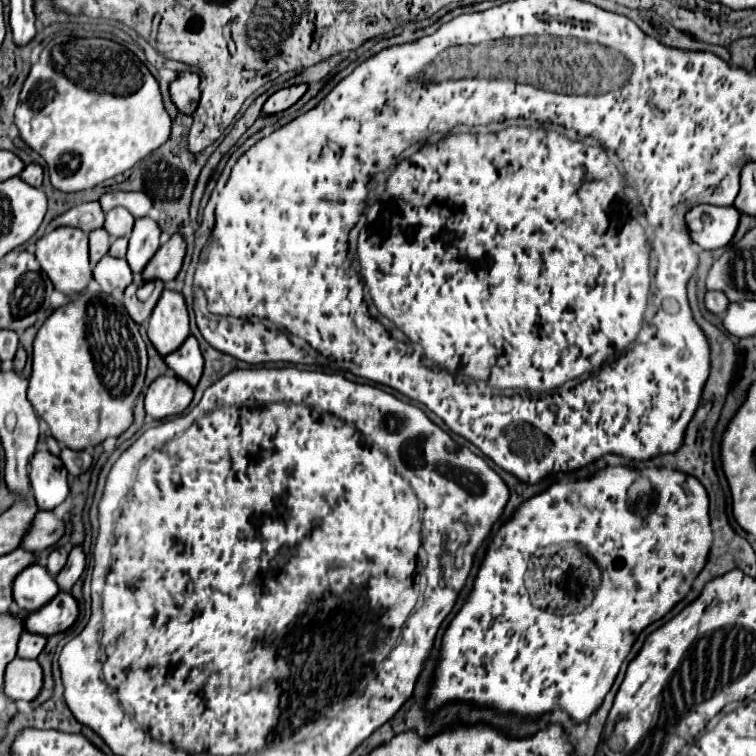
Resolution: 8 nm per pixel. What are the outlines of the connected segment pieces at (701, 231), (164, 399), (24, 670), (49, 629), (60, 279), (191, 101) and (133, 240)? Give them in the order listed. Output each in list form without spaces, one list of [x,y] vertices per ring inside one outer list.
[[[696,205],[688,211],[688,235],[702,249],[724,247],[736,227],[740,213],[736,207],[716,207],[716,205]]]
[[[158,377],[146,393],[146,413],[154,419],[166,419],[182,413],[194,399],[194,389],[178,377]]]
[[[12,659],[6,667],[4,693],[14,701],[34,701],[42,691],[44,675],[38,661],[30,659]]]
[[[60,591],[48,605],[26,617],[26,631],[50,637],[70,629],[76,619],[78,619],[78,601],[70,593]]]
[[[58,227],[46,233],[36,243],[36,259],[40,267],[46,271],[46,275],[50,277],[54,289],[58,289],[68,297],[80,295],[88,287],[88,281],[92,279],[92,267],[88,261],[88,235],[80,229]]]
[[[188,71],[178,73],[178,79],[170,83],[170,97],[174,105],[186,115],[192,115],[198,107],[198,101],[200,101],[198,85],[200,85],[200,77]]]
[[[142,217],[136,219],[134,231],[130,235],[130,245],[128,245],[128,265],[134,273],[140,273],[146,263],[154,257],[154,253],[160,247],[160,227],[154,219]]]

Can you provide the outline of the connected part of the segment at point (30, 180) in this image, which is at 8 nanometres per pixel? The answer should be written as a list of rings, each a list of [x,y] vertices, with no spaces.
[[[30,163],[28,167],[24,167],[24,171],[20,173],[20,179],[24,179],[28,185],[32,187],[40,187],[42,185],[42,167],[40,165],[34,165]]]

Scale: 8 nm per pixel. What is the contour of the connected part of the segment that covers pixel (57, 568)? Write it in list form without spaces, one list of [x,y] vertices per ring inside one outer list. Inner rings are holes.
[[[64,547],[50,553],[50,557],[48,557],[48,571],[52,573],[52,577],[56,577],[64,569],[66,559],[68,559],[68,549],[64,549]]]

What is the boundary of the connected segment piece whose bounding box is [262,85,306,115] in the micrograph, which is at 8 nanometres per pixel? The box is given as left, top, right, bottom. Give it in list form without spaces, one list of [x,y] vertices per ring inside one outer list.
[[[294,85],[294,87],[280,89],[280,91],[276,91],[274,95],[268,97],[268,101],[264,103],[262,111],[264,111],[264,115],[274,115],[274,113],[280,113],[280,111],[286,111],[286,109],[290,109],[304,93],[306,93],[306,85]]]

